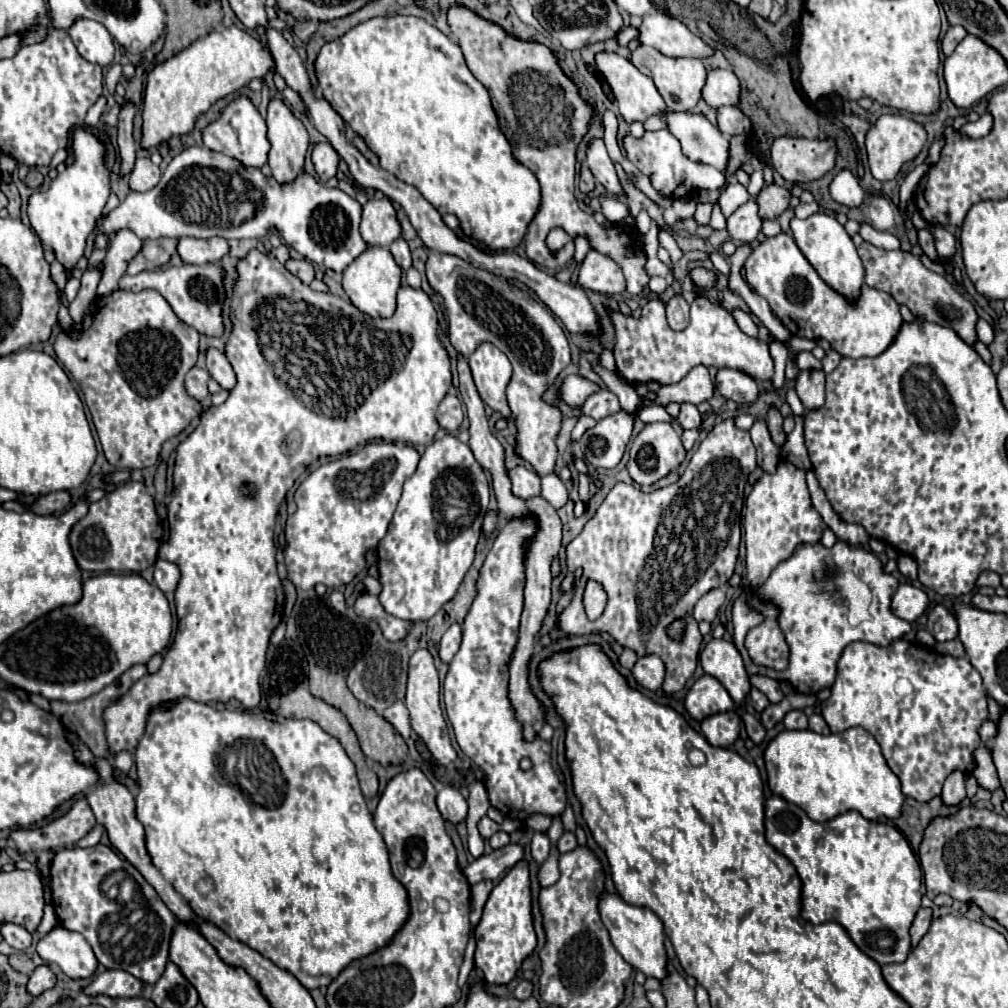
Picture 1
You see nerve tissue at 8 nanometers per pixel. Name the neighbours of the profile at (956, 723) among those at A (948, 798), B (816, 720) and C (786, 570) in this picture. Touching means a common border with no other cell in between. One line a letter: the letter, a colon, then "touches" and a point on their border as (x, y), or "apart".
A: touches (948, 776)
B: touches (826, 722)
C: touches (860, 641)

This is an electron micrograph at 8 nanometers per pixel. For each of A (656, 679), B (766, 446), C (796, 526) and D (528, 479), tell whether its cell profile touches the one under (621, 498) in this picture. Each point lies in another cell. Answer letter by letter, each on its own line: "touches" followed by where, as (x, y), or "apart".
A: touches (662, 663)
B: touches (754, 447)
C: touches (742, 511)
D: apart

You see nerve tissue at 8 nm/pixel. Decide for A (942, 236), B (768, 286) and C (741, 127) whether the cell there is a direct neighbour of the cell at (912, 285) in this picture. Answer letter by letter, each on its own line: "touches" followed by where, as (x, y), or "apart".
A: apart
B: touches (883, 292)
C: apart

